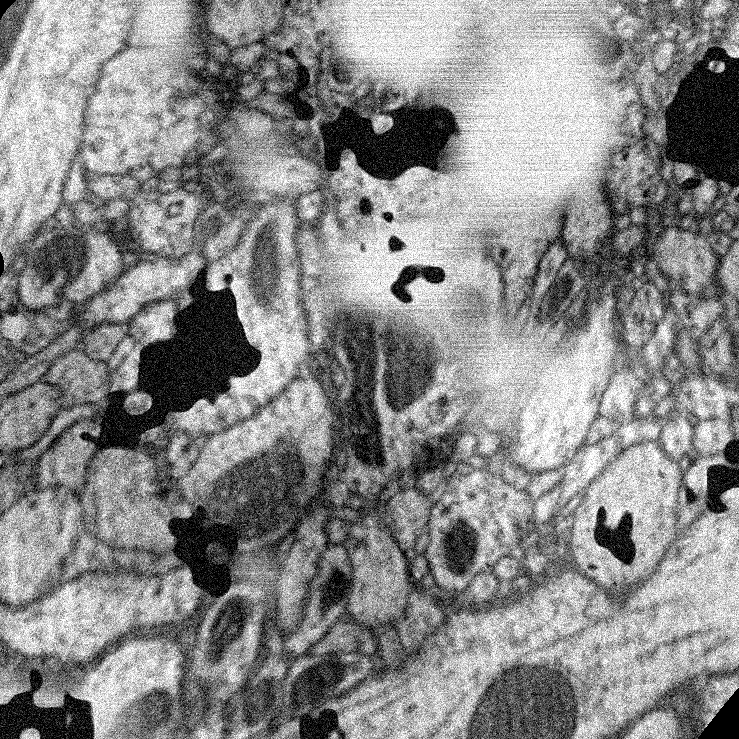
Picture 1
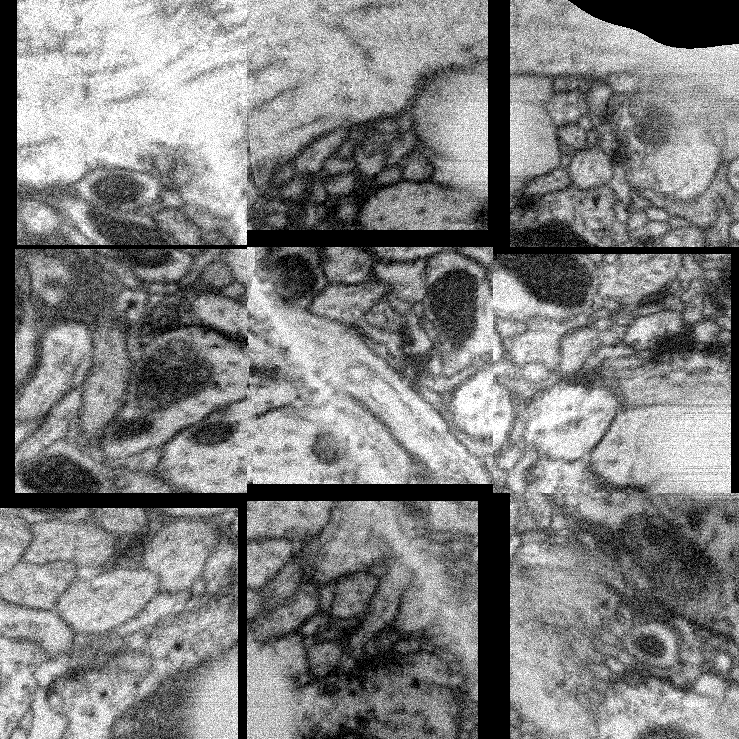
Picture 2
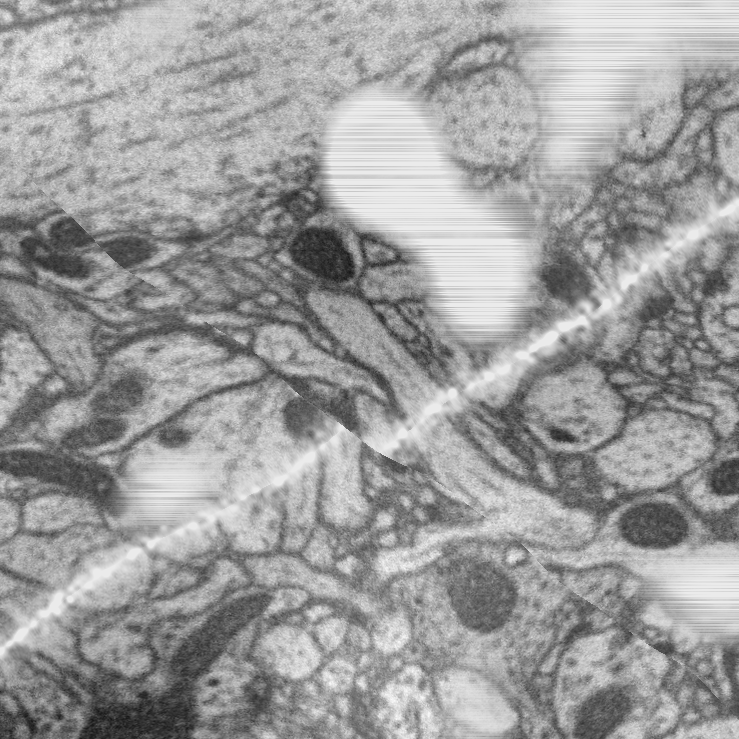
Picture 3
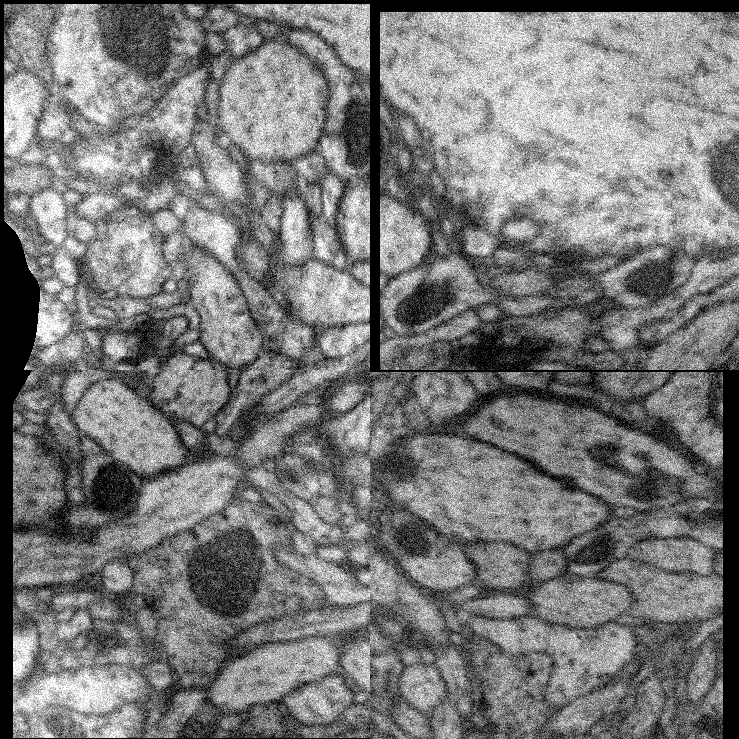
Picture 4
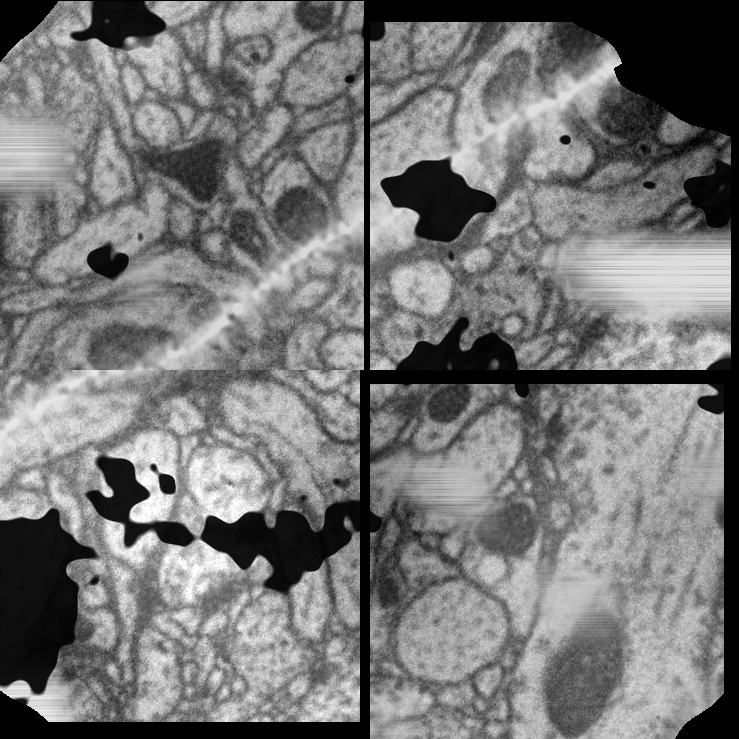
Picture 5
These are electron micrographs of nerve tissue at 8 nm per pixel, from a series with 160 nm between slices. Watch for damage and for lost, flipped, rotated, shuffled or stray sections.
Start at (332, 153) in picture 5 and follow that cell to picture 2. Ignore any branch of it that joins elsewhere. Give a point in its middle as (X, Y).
(180, 548)

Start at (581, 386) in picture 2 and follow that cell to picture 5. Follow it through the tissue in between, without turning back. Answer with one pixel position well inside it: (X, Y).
(230, 486)

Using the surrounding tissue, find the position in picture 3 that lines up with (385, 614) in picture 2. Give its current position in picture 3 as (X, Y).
(379, 612)

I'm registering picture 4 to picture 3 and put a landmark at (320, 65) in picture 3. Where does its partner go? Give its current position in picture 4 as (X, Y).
(434, 41)

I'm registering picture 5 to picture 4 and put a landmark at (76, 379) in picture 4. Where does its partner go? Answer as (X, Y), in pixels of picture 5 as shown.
(133, 595)

